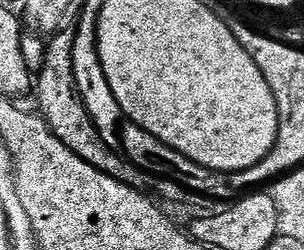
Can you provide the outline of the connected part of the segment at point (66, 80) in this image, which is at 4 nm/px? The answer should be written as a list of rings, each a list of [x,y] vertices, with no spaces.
[[[64,27],[47,38],[46,59],[44,65],[38,70],[38,80],[34,85],[35,96],[40,96],[40,105],[43,116],[57,137],[72,148],[78,155],[84,153],[84,121],[94,125],[94,120],[86,109],[78,83],[75,82],[74,71],[74,41],[76,30]]]

